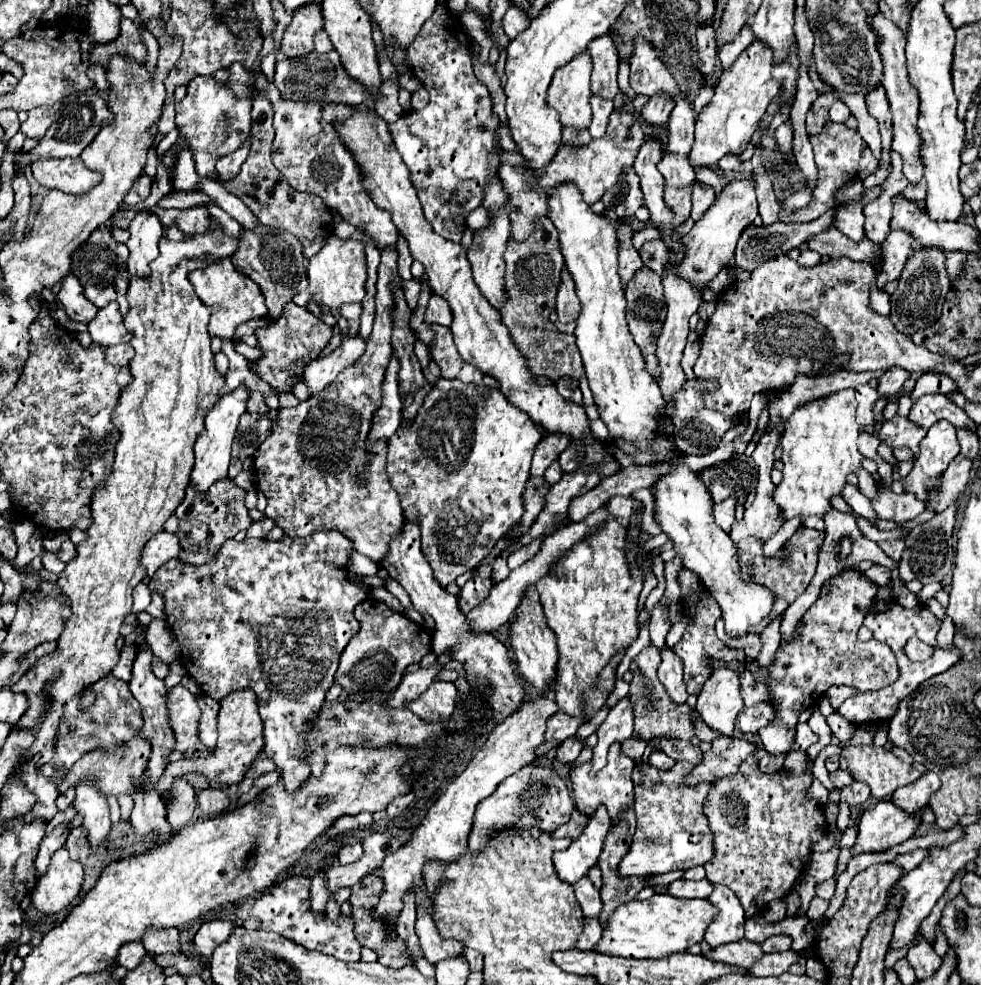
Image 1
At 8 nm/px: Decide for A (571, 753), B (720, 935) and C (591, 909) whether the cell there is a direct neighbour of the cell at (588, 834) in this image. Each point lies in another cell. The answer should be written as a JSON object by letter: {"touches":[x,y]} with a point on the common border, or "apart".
{"A":"apart","B":"apart","C":{"touches":[579,880]}}

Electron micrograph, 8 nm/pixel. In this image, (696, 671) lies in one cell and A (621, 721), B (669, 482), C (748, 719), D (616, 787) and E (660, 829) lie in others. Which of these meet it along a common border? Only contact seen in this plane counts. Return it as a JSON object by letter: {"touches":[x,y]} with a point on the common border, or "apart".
{"A":"apart","B":{"touches":[718,607]},"C":"apart","D":"apart","E":"apart"}

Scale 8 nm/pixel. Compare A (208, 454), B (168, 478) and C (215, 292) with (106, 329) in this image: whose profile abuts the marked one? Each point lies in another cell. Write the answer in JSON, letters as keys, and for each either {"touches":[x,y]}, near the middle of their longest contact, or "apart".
{"A":"apart","B":{"touches":[127,329]},"C":"apart"}

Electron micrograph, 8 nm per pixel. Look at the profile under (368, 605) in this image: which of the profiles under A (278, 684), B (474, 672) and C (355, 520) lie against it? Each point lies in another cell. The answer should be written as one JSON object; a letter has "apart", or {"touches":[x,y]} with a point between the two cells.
{"A":{"touches":[350,639]},"B":{"touches":[431,641]},"C":"apart"}

